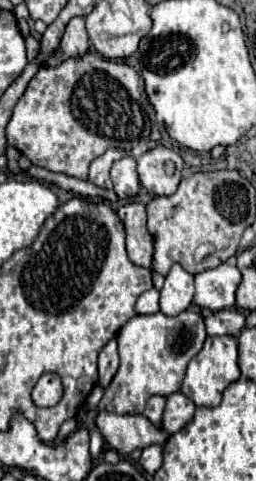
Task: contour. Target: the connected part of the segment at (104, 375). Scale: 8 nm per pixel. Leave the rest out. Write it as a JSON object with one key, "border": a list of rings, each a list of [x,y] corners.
{"border":[[[110,339],[106,347],[100,351],[98,357],[98,385],[106,389],[110,381],[114,379],[114,373],[118,371],[118,351],[116,351],[116,339]]]}

